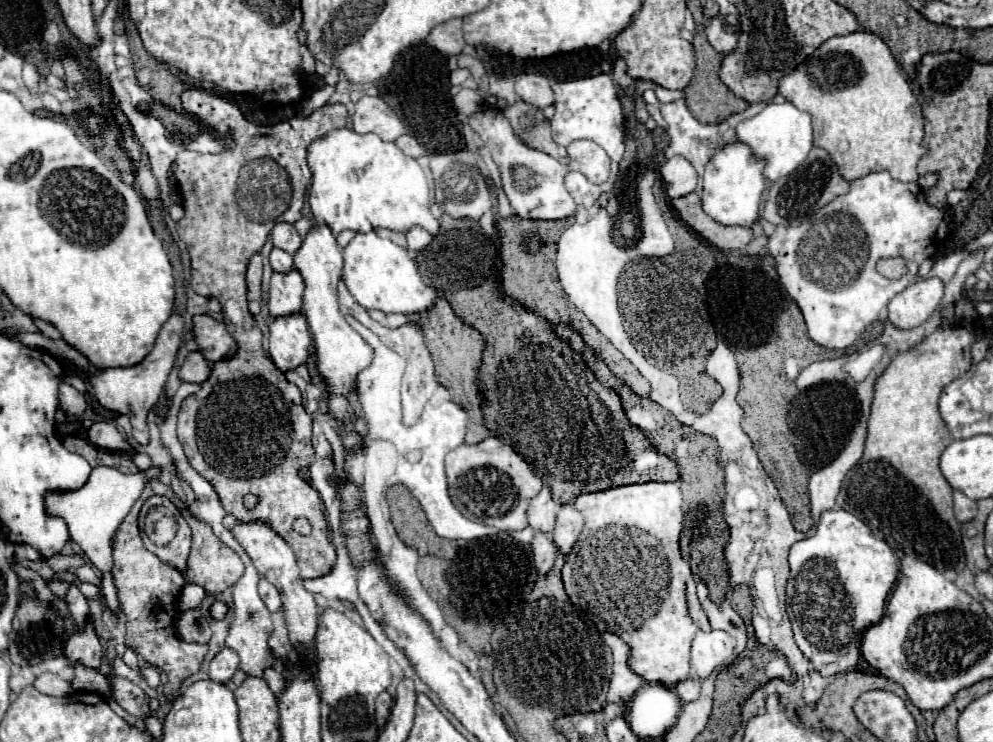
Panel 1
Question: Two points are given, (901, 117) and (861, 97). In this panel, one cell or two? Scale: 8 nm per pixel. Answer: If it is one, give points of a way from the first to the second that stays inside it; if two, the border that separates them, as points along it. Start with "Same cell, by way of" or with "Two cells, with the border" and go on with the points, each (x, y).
Same cell, by way of (886, 96)

